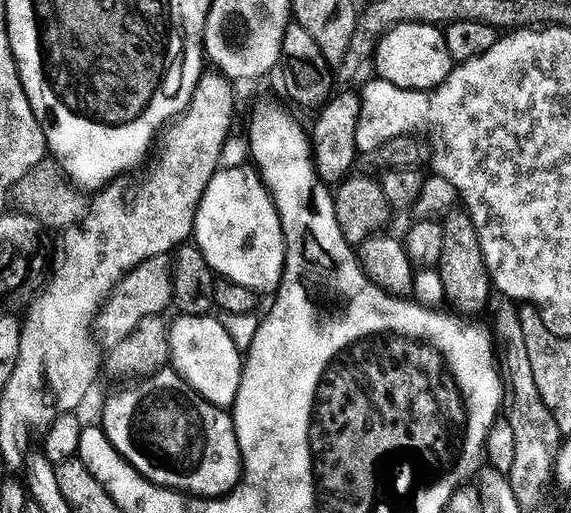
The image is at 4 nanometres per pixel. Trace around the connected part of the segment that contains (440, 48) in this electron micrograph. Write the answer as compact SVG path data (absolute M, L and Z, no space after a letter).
M397 24L380 38L375 75L399 88L430 92L452 73L454 61L443 31L434 24Z

